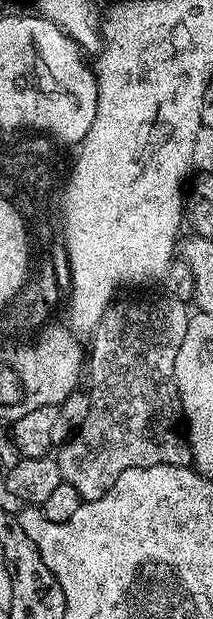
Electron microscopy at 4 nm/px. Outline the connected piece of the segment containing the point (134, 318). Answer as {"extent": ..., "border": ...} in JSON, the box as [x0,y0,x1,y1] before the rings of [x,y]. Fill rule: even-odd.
{"extent":[55,295,193,501],"border":[[[160,295],[150,300],[114,299],[92,333],[93,349],[87,352],[90,410],[86,421],[65,444],[60,445],[55,456],[62,481],[75,486],[82,501],[103,498],[103,494],[115,486],[115,478],[119,478],[123,470],[160,464],[189,466],[193,463],[193,452],[183,431],[181,399],[175,382],[175,358],[179,346],[183,346],[183,334],[187,334],[191,308],[176,296]]]}

